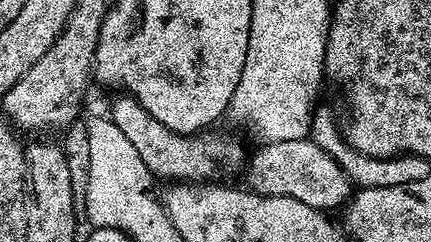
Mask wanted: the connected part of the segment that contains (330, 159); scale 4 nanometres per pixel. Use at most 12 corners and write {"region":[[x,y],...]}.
{"region":[[311,138],[264,142],[245,167],[256,195],[318,211],[353,194],[343,166]]}

